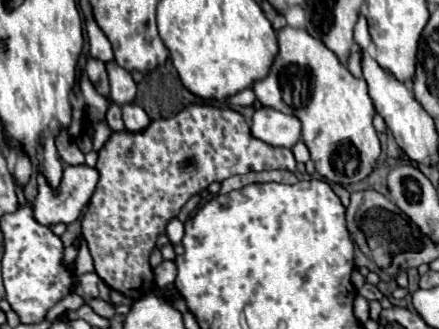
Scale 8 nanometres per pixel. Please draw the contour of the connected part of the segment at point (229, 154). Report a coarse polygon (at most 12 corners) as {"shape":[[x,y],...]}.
{"shape":[[188,105],[114,131],[82,217],[98,277],[156,287],[150,253],[190,197],[296,171],[238,111]]}

